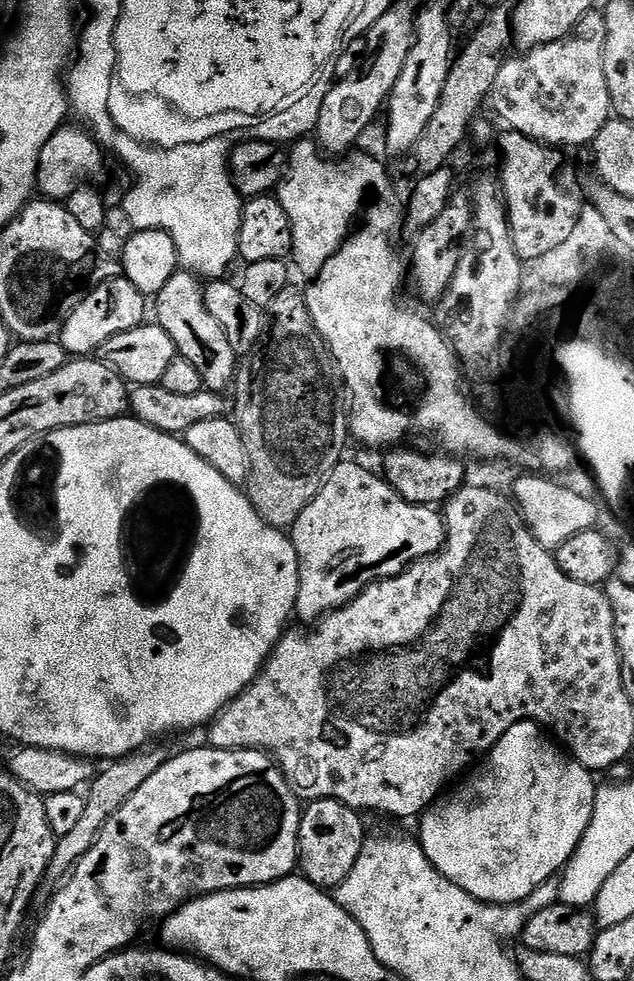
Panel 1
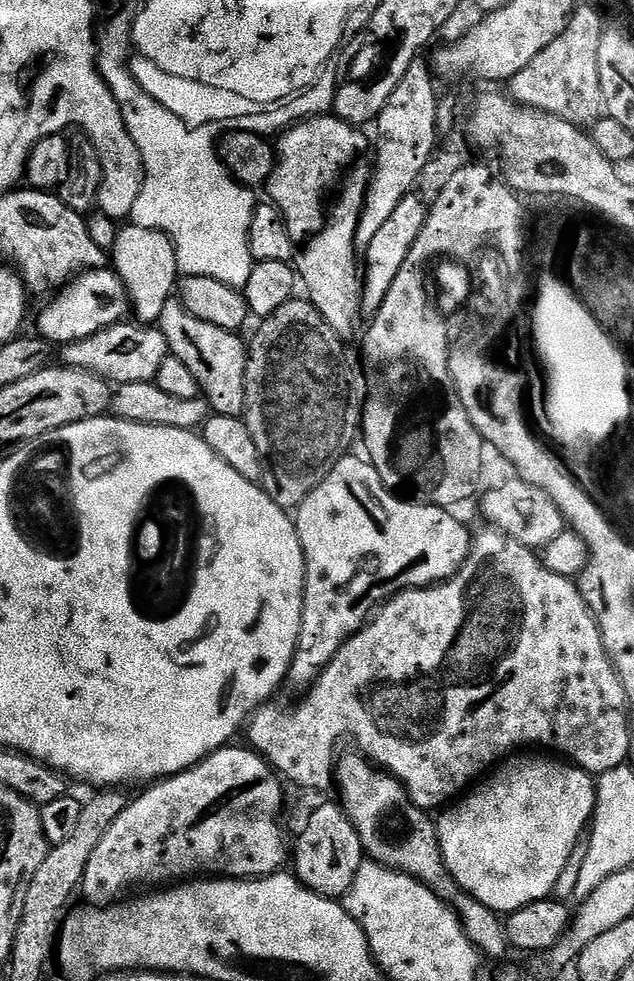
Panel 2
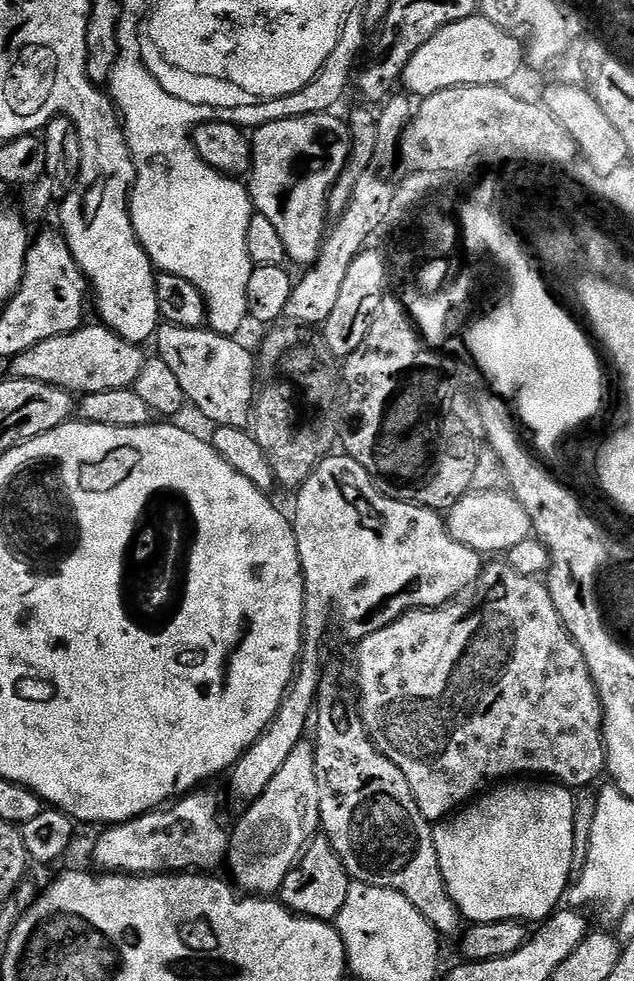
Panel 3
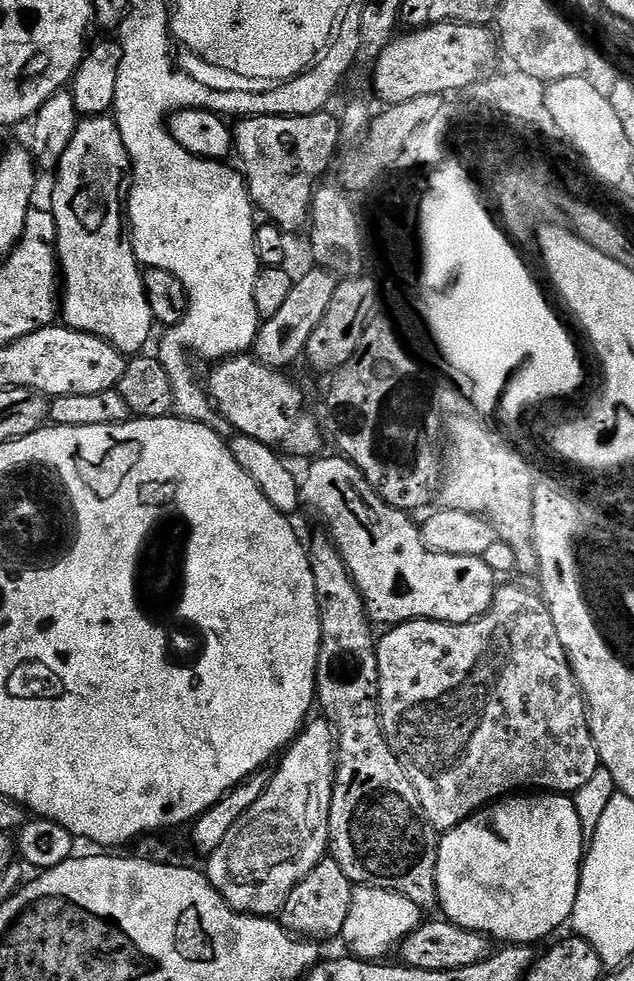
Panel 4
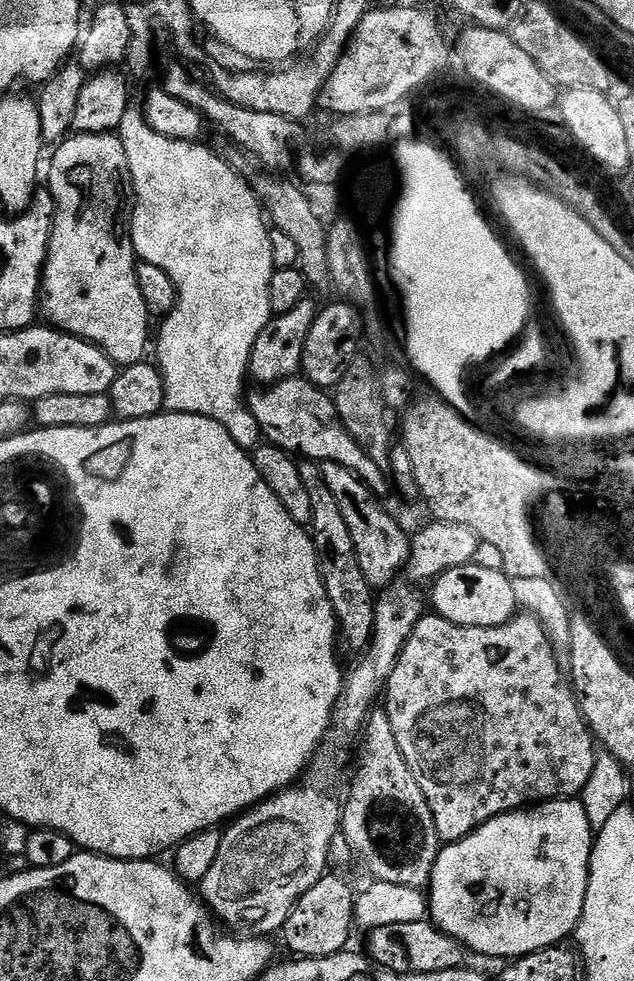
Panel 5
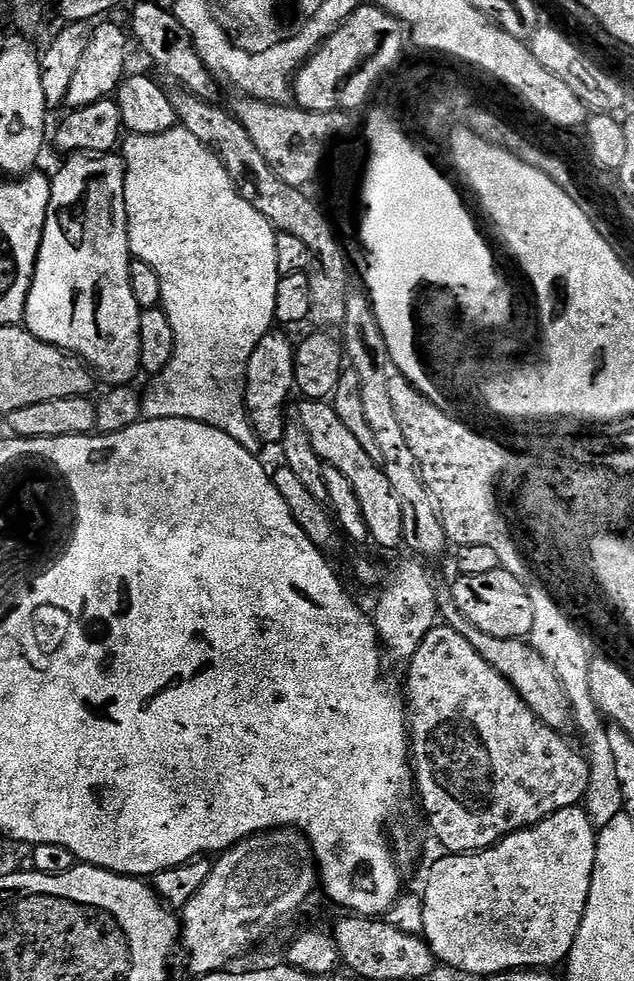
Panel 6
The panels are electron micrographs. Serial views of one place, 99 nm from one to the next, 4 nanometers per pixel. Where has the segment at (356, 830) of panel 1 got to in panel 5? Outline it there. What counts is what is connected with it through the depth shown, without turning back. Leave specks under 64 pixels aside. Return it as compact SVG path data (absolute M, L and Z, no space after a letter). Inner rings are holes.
M325 874L290 910L282 929L284 944L291 955L296 958L326 958L330 954L338 954L349 947L348 939L354 933L356 919L356 896L352 888L340 876Z

